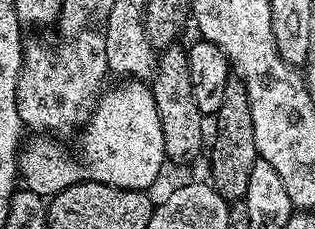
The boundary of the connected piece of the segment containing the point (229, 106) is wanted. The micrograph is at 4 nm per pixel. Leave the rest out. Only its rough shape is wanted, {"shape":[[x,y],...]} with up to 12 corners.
{"shape":[[231,76],[213,117],[209,181],[229,203],[248,191],[259,150],[248,93]]}

